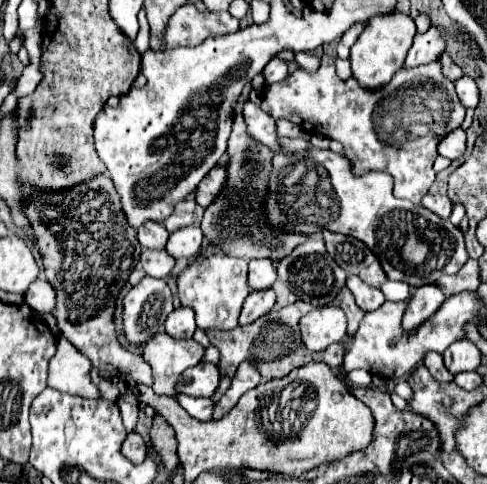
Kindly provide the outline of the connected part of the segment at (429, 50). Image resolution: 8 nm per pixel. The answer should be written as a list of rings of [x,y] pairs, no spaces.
[[[430,27],[426,33],[418,33],[414,37],[414,45],[408,51],[404,67],[416,67],[422,63],[436,61],[446,49],[446,41],[442,39],[438,27]]]

